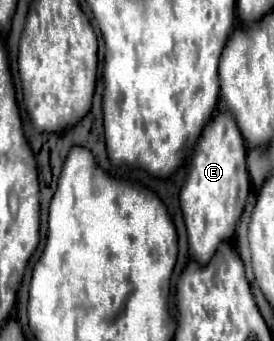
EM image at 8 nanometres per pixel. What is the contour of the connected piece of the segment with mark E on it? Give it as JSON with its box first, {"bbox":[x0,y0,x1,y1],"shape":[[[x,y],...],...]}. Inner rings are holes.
{"bbox":[180,113,250,265],"shape":[[[216,113],[208,121],[204,133],[200,135],[200,141],[196,143],[192,167],[180,191],[180,207],[188,229],[190,257],[194,261],[206,265],[218,245],[234,235],[248,193],[250,175],[246,169],[244,137],[240,137],[240,129],[236,129],[236,121],[232,121],[228,113]]]}

